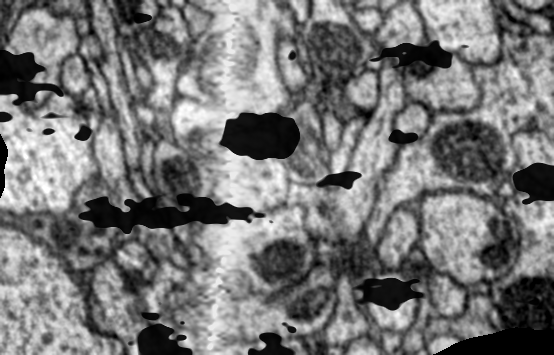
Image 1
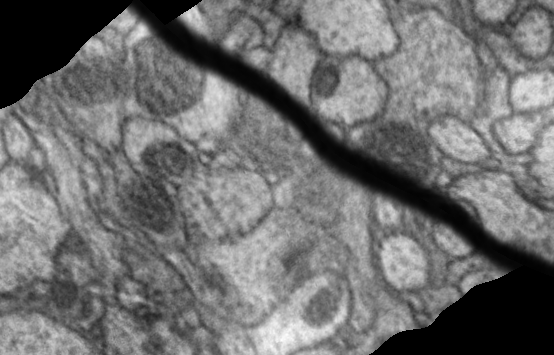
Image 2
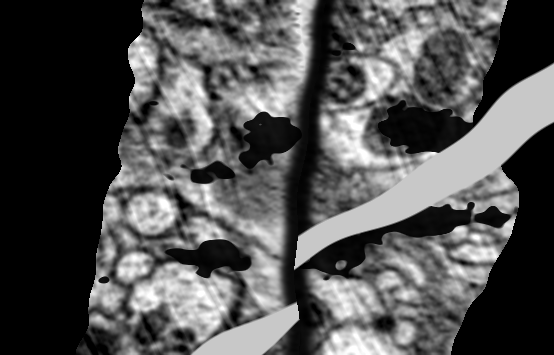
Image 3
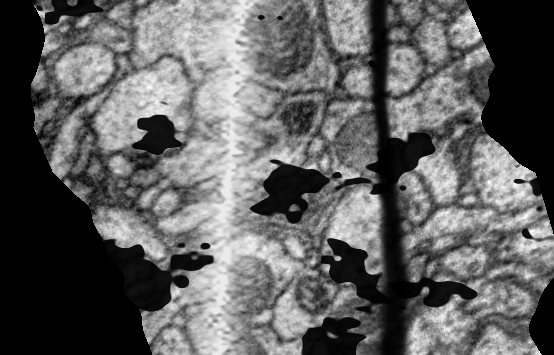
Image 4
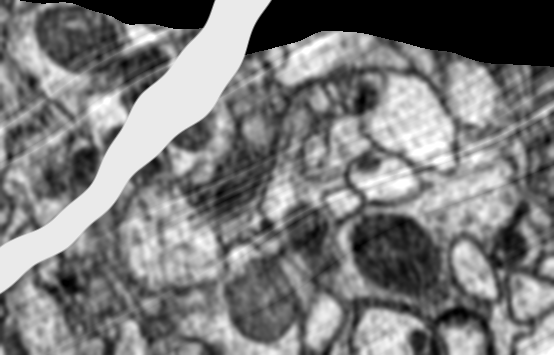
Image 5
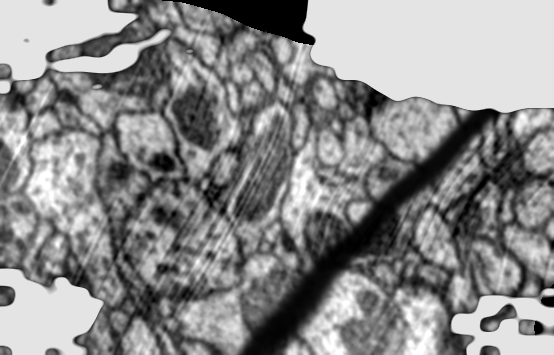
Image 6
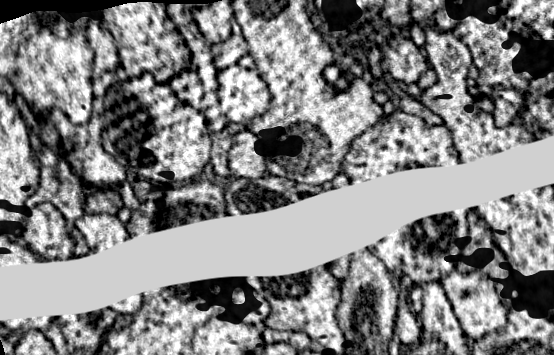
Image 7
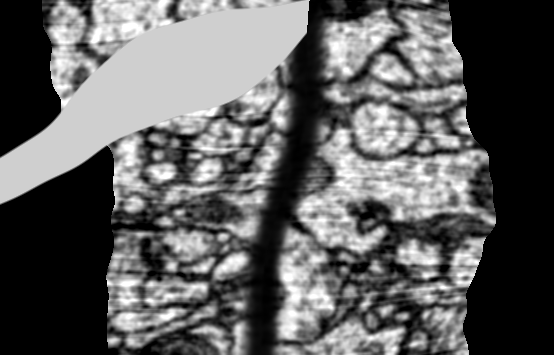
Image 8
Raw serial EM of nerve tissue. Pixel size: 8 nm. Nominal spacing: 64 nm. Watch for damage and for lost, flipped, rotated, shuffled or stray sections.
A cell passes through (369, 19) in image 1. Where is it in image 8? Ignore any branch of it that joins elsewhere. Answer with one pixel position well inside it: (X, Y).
(160, 172)

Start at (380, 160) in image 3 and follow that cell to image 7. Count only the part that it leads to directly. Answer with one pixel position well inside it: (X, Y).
(442, 340)

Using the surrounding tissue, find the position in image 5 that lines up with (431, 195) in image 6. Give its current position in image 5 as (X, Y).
(467, 222)

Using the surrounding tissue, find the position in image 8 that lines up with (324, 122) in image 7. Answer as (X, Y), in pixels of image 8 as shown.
(330, 198)

